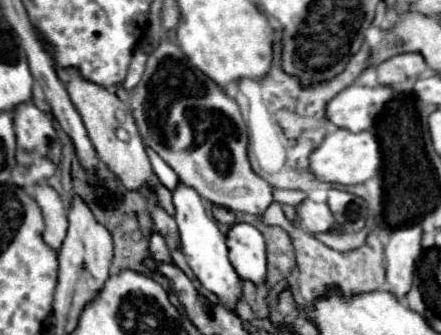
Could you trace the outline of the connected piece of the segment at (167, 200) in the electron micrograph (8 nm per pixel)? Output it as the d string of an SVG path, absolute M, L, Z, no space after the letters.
M157 182L157 194L161 194L161 206L165 208L165 212L167 212L169 216L175 216L175 206L173 206L173 202L171 202L171 192L165 190L159 182Z

